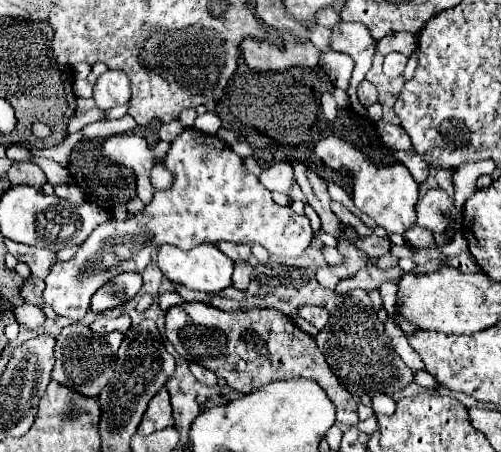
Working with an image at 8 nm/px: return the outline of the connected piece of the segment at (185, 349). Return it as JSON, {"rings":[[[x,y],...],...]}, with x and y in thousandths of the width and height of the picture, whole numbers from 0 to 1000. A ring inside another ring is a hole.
{"rings":[[[365,668],[329,690],[329,743],[373,801],[405,805],[405,814],[449,836],[461,858],[485,872],[509,867],[549,841],[617,836],[629,841],[669,894],[673,934],[693,942],[709,942],[717,934],[713,889],[657,819],[629,752],[557,686],[445,690],[417,673]]]}

